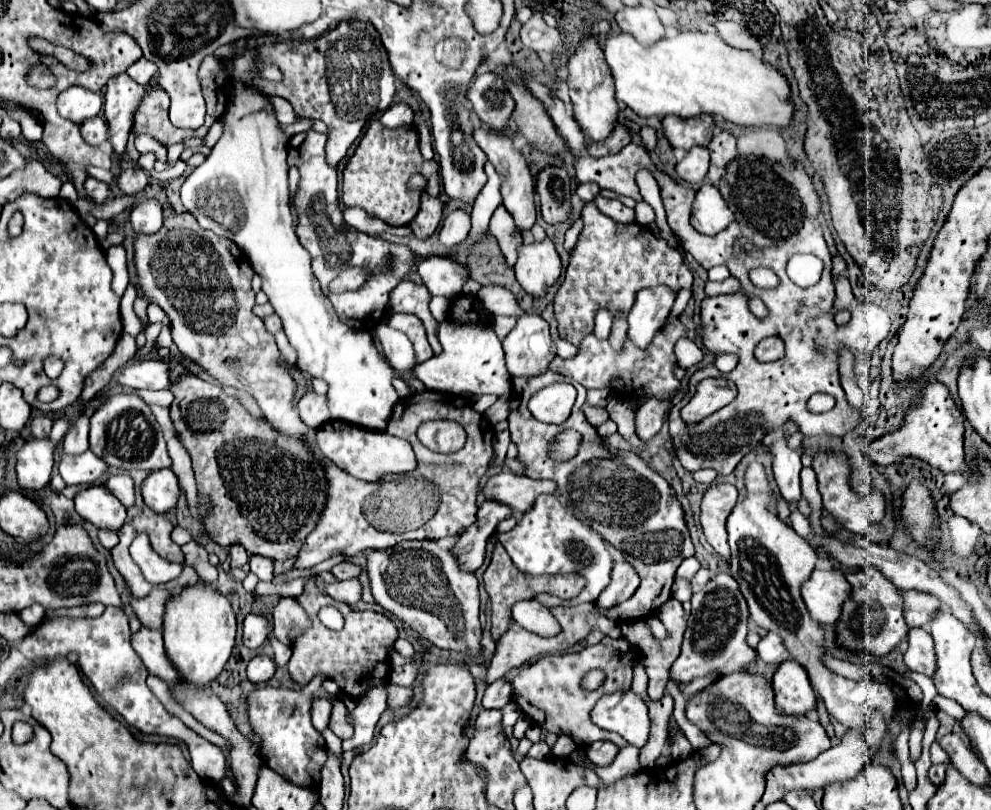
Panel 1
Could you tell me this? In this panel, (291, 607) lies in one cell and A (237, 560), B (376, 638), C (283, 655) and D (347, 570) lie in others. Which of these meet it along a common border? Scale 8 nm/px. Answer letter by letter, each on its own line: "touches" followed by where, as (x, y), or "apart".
A: apart
B: touches (309, 617)
C: touches (277, 638)
D: apart

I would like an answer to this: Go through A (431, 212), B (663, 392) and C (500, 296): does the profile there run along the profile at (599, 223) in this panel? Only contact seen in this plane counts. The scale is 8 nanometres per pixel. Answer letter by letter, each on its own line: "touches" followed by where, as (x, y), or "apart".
A: apart
B: touches (584, 336)
C: apart

